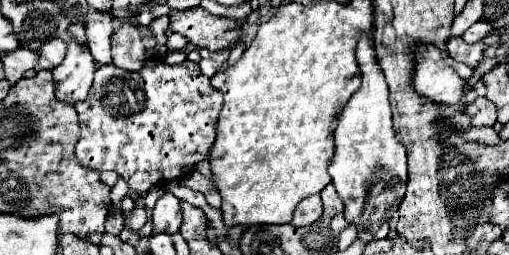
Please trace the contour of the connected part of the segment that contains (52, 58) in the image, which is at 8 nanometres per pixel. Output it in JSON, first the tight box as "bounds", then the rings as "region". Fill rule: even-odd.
{"bounds":[40,39,66,65],"region":[[[56,39],[56,41],[48,41],[46,45],[42,45],[40,49],[40,55],[46,57],[52,65],[60,65],[66,57],[66,43]]]}

